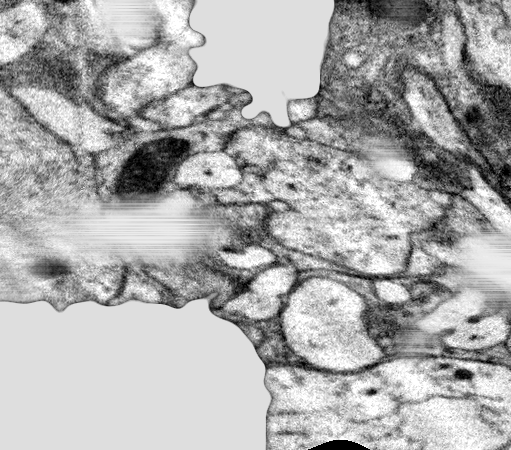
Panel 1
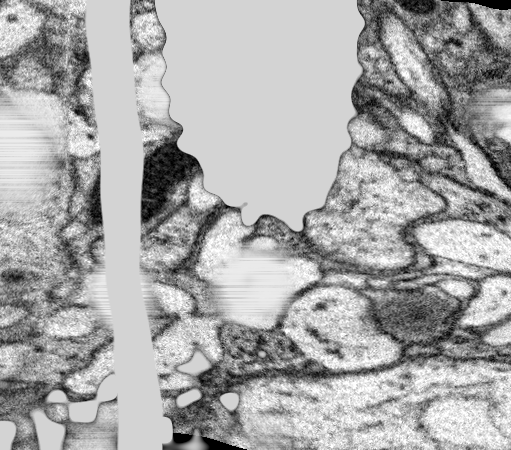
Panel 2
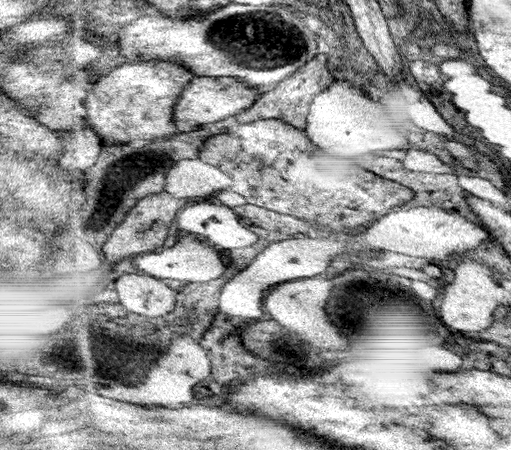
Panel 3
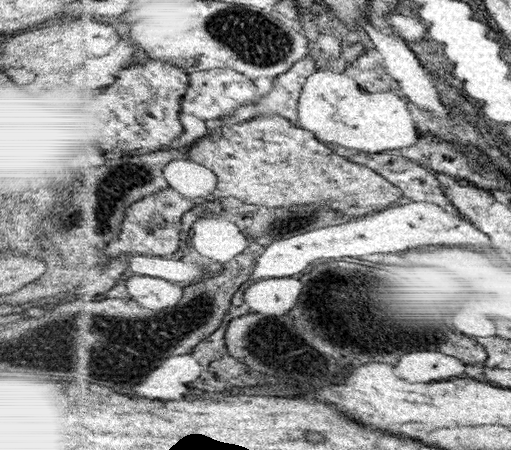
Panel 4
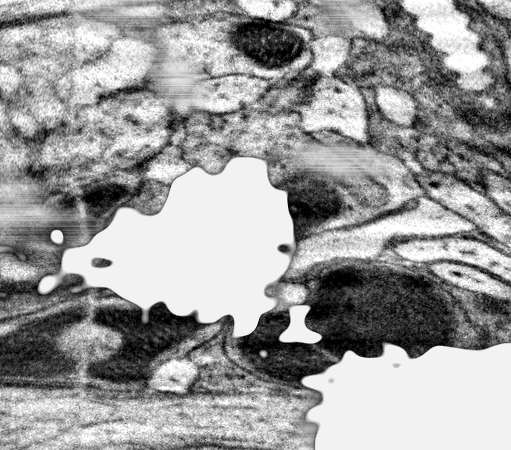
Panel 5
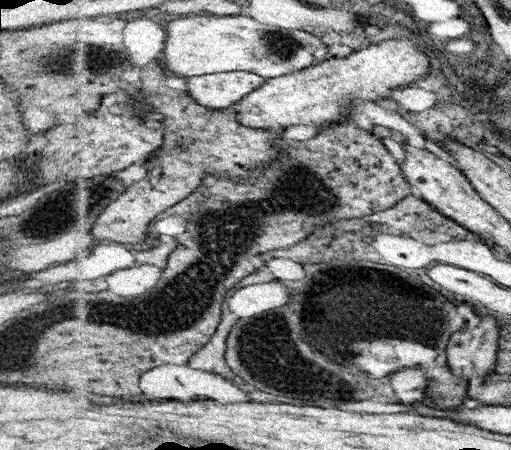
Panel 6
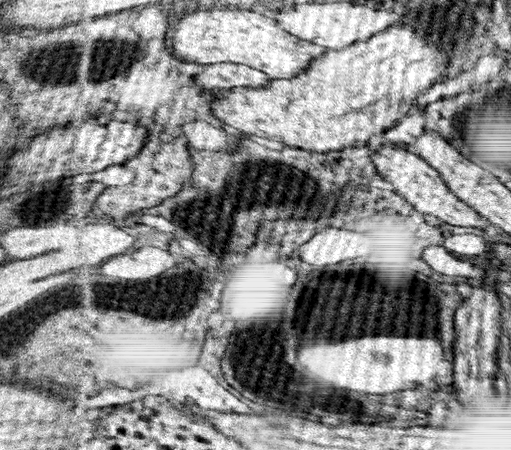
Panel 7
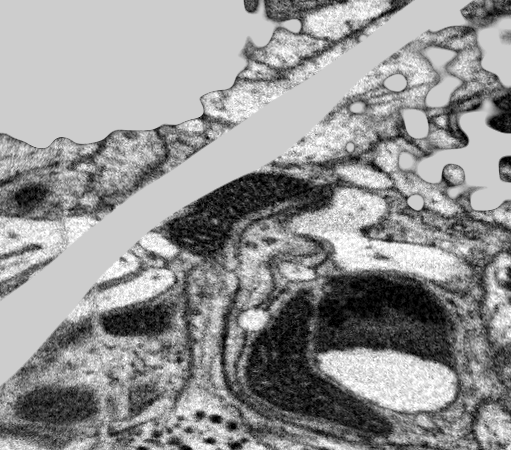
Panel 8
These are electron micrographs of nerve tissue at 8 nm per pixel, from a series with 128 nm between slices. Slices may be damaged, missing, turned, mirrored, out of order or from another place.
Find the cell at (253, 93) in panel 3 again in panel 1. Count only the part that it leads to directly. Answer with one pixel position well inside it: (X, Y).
(180, 110)

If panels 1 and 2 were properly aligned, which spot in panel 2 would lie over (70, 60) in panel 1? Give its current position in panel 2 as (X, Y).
(57, 63)

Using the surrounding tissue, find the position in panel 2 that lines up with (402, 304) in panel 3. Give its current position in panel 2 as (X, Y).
(430, 307)

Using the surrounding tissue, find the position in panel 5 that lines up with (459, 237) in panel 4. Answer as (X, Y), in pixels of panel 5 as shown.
(461, 233)

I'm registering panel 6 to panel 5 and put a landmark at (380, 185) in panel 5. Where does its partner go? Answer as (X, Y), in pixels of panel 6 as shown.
(381, 188)

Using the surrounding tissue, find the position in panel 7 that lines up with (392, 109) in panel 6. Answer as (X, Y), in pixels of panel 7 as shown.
(389, 118)

